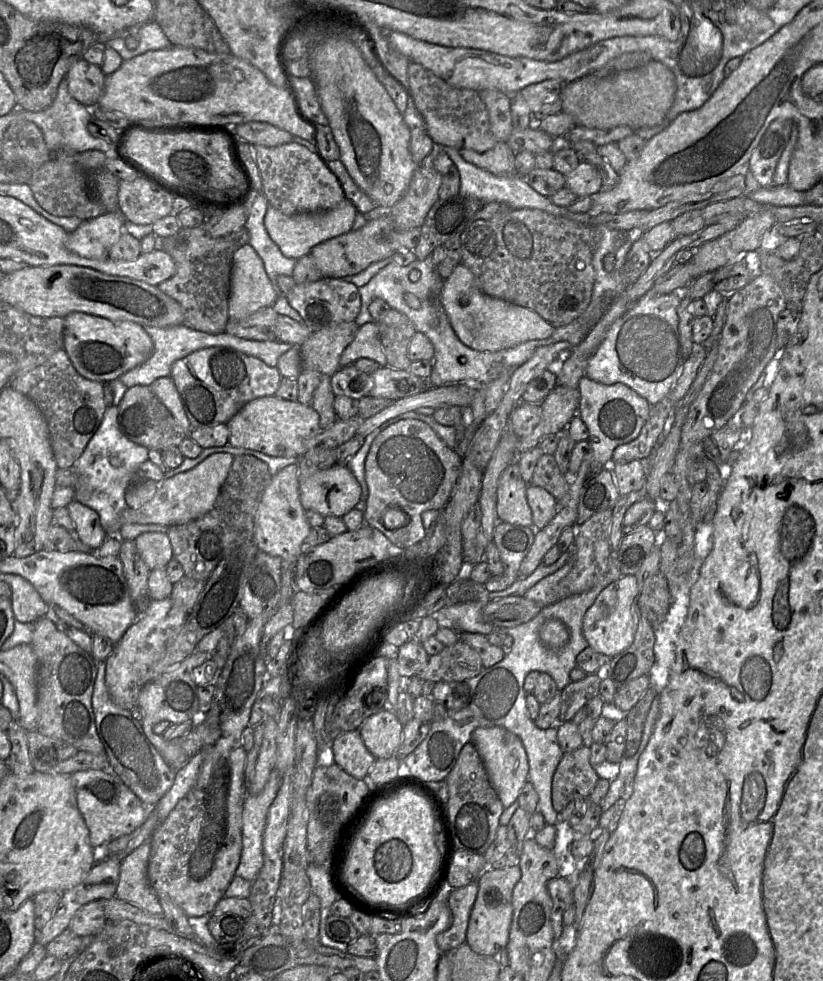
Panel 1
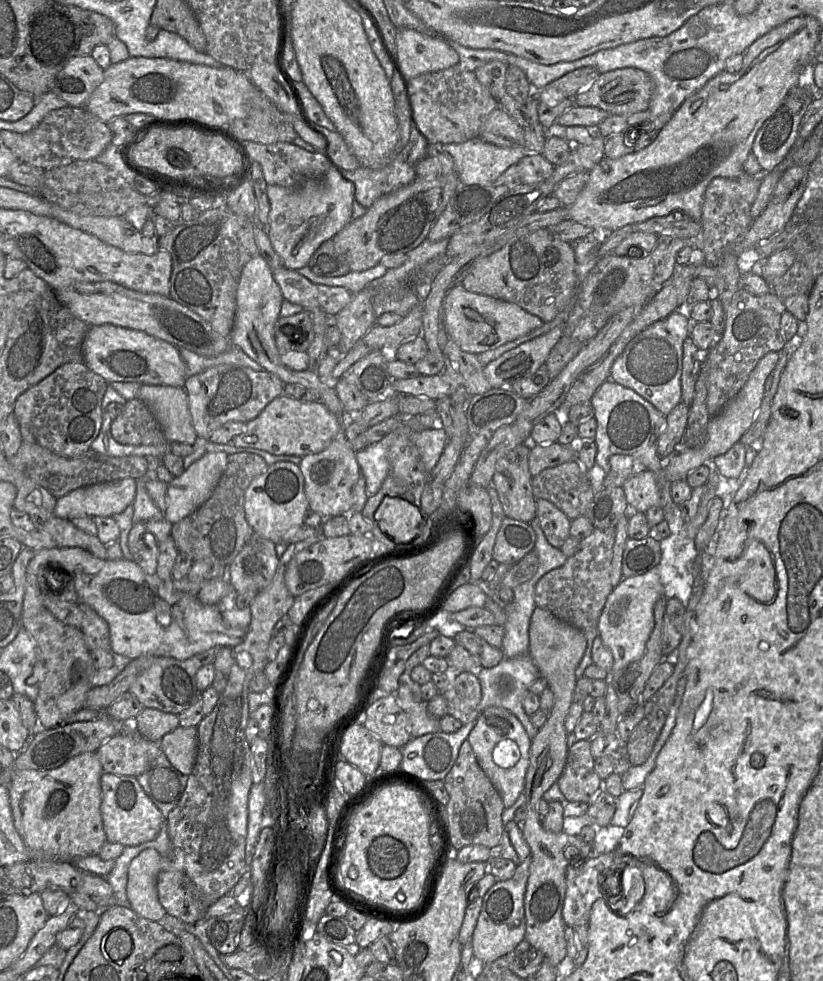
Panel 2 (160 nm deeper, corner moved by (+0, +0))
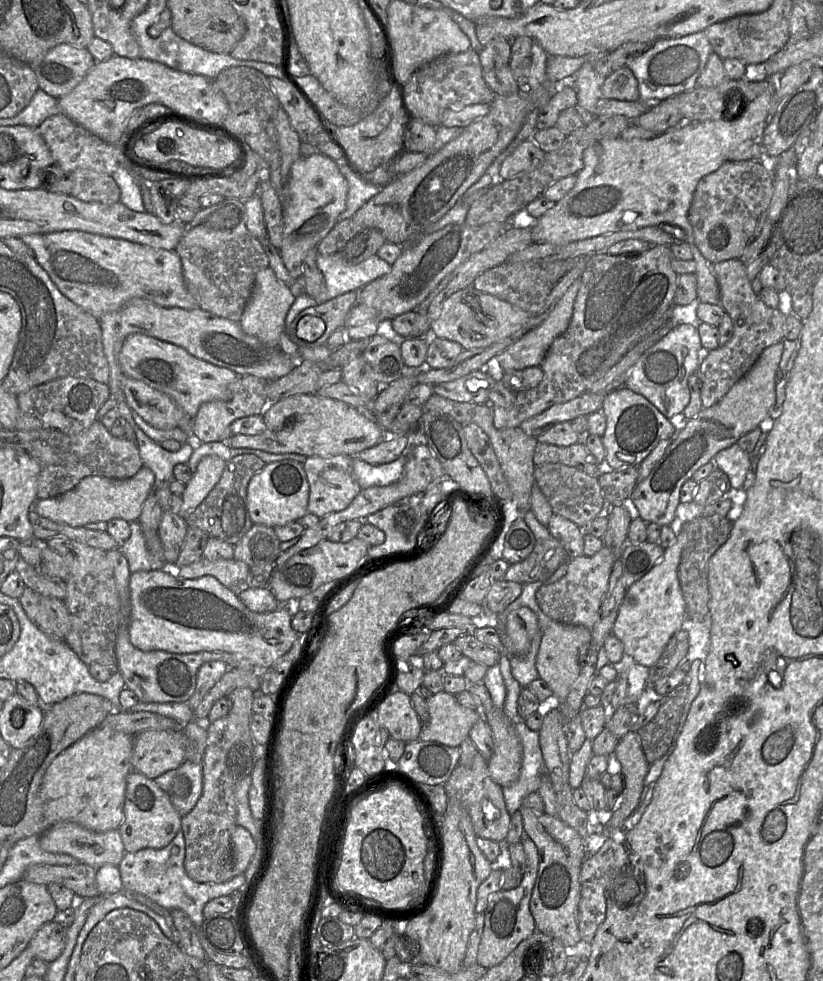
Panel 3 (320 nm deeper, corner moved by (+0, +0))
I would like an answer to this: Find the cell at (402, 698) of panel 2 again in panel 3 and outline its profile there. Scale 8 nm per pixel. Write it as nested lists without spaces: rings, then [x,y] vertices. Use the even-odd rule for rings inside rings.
[[[444,691],[426,699],[429,720],[423,724],[419,740],[459,747],[469,737],[472,726],[484,718],[482,711],[462,706],[455,696]]]

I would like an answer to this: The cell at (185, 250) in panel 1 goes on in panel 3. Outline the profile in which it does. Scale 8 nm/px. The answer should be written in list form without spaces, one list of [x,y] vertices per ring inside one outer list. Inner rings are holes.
[[[225,198],[220,203],[197,211],[193,220],[184,227],[183,235],[175,247],[182,263],[184,283],[199,309],[215,316],[239,322],[249,301],[258,271],[269,267],[269,260],[261,242],[246,226],[245,200]]]

